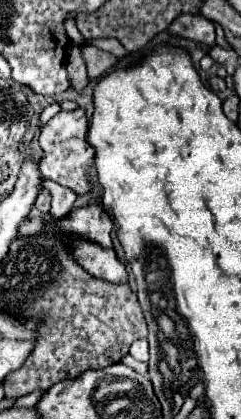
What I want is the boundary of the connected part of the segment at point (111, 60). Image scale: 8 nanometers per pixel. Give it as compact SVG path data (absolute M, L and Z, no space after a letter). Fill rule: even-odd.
M95 45L82 46L82 55L85 59L89 80L97 79L101 73L109 71L119 61L115 55L107 53L107 51L101 51Z

